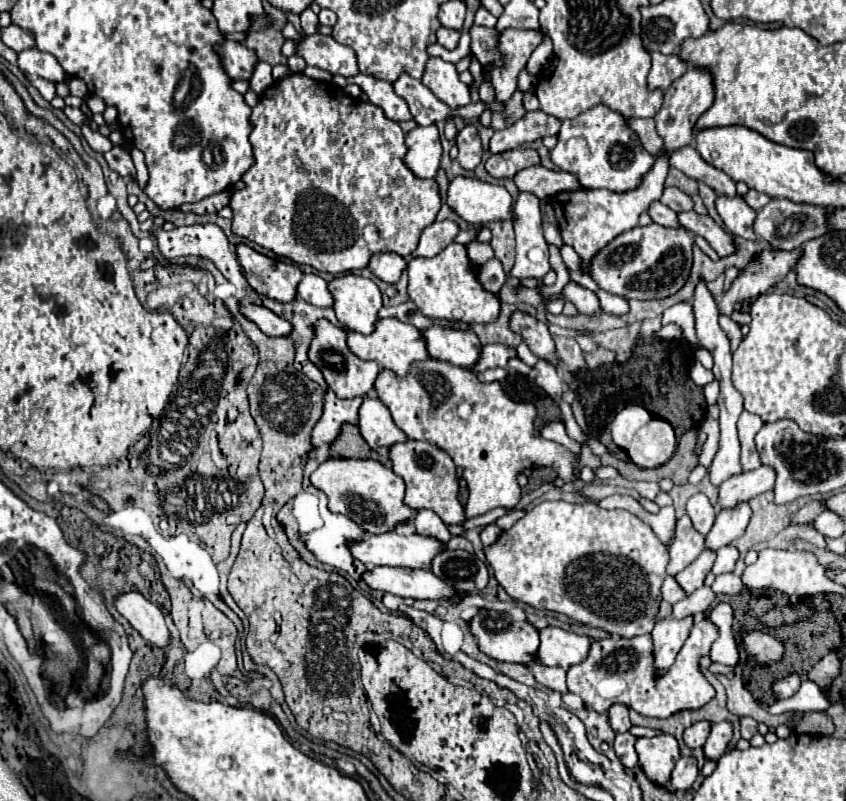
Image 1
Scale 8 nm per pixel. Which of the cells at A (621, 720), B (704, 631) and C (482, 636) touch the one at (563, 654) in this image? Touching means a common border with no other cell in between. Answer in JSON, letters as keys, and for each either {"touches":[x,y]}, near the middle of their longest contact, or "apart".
{"A":"apart","B":{"touches":[583,659]},"C":{"touches":[538,645]}}

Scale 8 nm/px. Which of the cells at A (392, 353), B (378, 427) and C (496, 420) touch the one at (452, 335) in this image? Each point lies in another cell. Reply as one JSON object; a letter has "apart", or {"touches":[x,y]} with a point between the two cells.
{"A":{"touches":[424,343]},"B":"apart","C":{"touches":[449,362]}}

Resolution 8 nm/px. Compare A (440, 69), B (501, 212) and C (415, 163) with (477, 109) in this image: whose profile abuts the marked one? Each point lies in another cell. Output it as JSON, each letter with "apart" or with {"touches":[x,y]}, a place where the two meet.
{"A":{"touches":[440,99]},"B":"apart","C":{"touches":[426,125]}}

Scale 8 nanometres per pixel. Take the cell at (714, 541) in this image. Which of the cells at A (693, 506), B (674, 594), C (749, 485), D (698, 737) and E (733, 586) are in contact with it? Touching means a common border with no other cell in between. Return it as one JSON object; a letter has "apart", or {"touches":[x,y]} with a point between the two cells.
{"A":{"touches":[712,524]},"B":"apart","C":{"touches":[732,509]},"D":"apart","E":"apart"}

